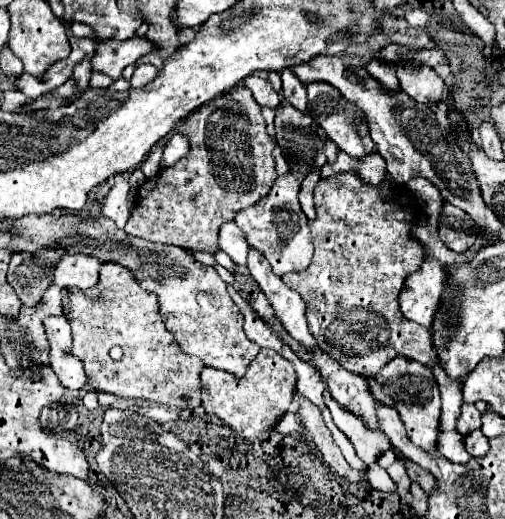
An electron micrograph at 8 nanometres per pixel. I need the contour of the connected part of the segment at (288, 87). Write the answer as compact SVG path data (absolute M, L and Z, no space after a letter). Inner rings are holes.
M290 69L280 71L282 77L282 95L288 103L292 103L298 111L306 111L306 87L292 75Z

